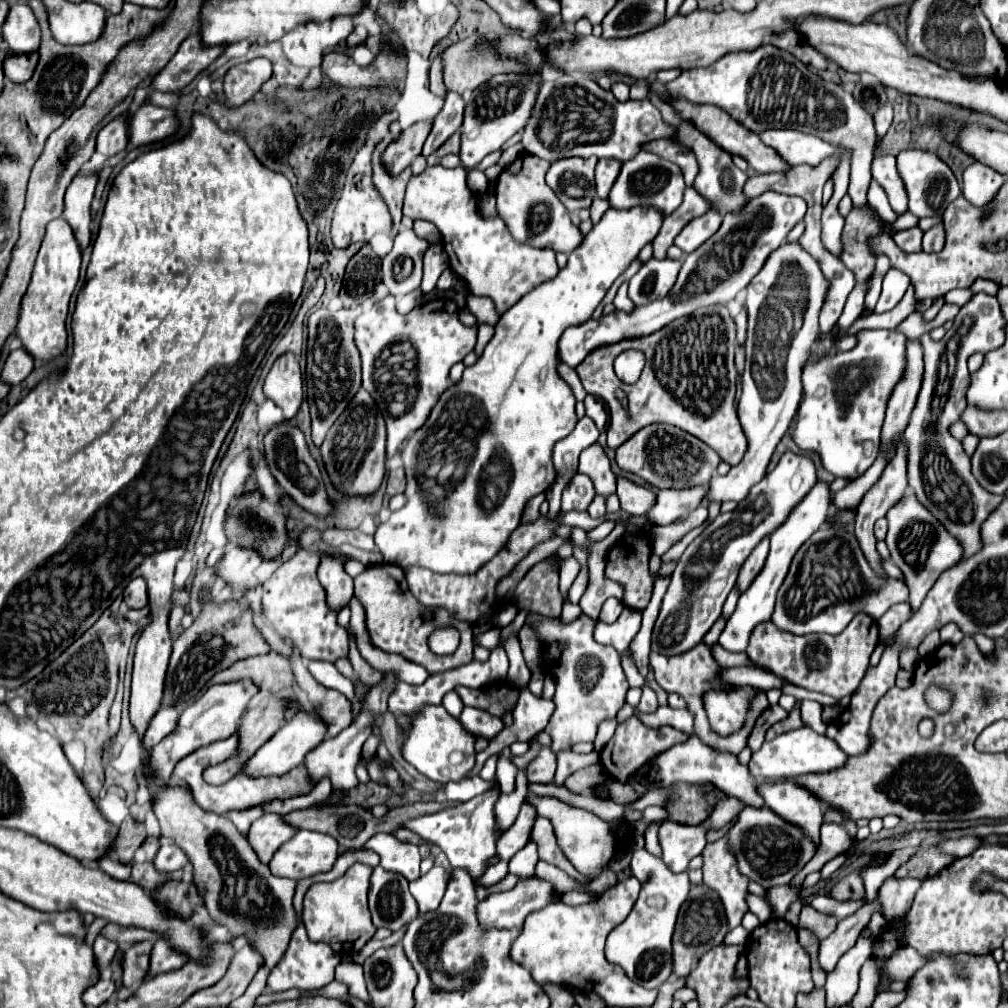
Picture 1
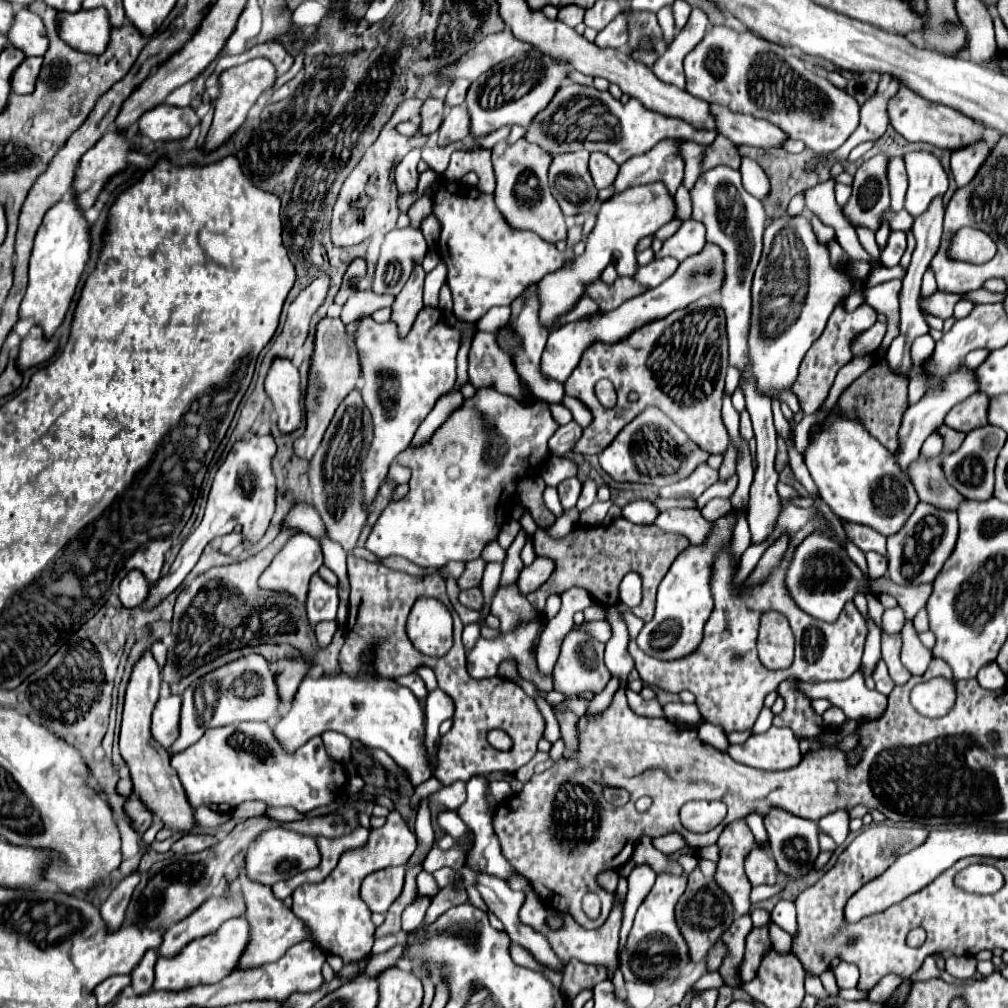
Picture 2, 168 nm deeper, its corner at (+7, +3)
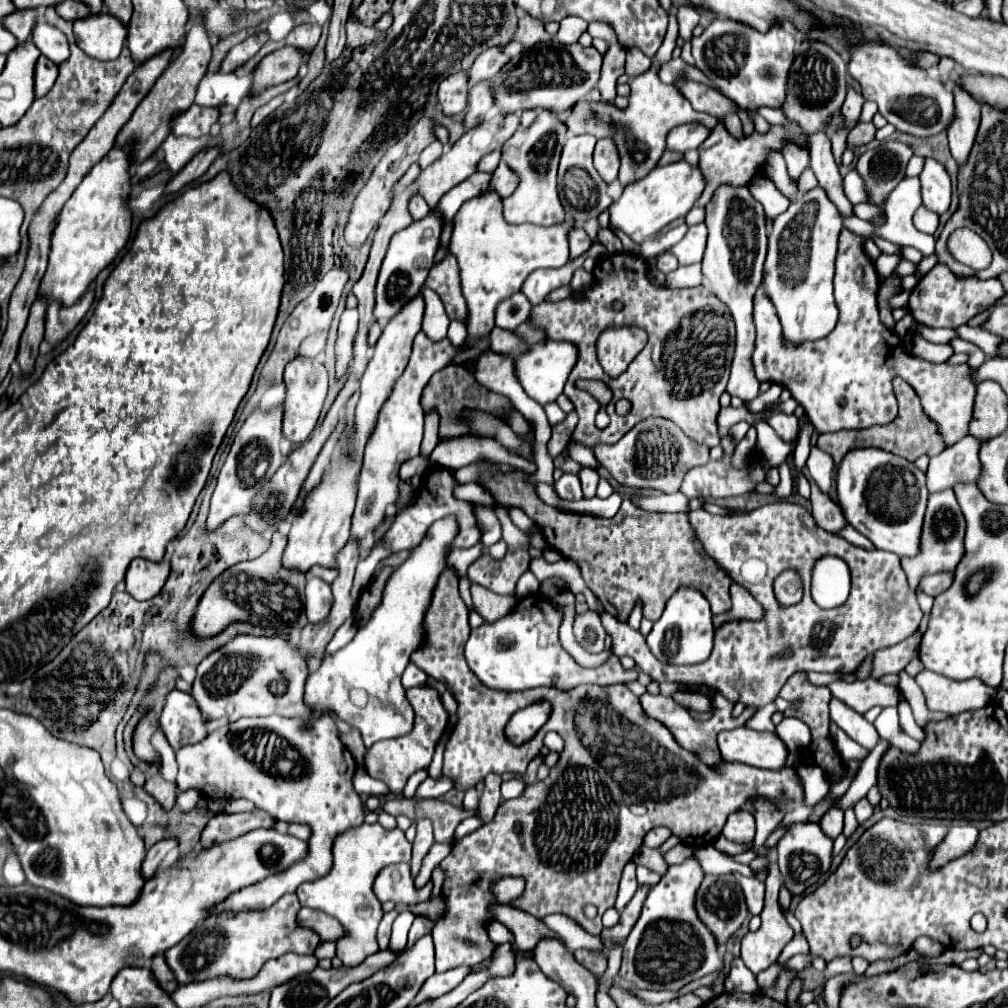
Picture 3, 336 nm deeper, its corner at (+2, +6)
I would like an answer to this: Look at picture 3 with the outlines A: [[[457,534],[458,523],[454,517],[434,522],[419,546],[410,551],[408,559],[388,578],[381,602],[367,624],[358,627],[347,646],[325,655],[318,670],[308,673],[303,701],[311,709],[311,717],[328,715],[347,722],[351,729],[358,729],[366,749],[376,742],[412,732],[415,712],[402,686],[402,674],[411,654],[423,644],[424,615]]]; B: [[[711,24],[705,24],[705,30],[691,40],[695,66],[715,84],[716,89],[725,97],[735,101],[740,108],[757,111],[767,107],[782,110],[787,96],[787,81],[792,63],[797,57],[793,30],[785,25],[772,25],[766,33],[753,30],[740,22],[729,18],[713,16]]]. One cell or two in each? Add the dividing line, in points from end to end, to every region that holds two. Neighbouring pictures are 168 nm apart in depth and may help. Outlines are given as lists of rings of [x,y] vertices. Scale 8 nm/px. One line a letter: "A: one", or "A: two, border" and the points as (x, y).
A: one
B: one

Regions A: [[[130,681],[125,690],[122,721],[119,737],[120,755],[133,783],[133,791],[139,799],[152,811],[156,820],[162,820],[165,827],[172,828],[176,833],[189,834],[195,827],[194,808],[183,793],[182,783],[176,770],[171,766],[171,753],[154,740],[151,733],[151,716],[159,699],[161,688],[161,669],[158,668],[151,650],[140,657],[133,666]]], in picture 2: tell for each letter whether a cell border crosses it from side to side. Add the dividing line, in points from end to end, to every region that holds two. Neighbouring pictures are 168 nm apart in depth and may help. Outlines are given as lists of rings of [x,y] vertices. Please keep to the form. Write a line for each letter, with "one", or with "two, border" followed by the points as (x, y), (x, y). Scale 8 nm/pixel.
A: one

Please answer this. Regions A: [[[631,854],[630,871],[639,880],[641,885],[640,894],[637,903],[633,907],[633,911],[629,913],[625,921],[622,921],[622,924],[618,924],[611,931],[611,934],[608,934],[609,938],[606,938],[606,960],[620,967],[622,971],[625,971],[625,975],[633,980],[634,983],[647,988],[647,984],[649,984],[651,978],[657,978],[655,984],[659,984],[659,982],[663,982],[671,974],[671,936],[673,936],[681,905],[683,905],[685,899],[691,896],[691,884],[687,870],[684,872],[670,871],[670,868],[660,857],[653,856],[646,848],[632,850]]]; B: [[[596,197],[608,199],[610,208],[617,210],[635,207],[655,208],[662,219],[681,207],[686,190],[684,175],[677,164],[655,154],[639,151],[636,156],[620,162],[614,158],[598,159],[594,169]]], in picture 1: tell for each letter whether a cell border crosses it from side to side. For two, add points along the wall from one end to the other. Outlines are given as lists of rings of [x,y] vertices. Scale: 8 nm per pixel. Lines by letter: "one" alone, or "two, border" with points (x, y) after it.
A: one
B: two, border (622, 162), (620, 170), (608, 191), (608, 198)

